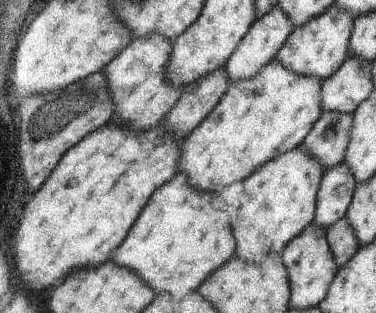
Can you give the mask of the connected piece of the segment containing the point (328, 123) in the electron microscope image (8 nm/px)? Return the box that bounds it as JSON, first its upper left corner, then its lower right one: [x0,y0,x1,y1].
[301,111,353,169]

